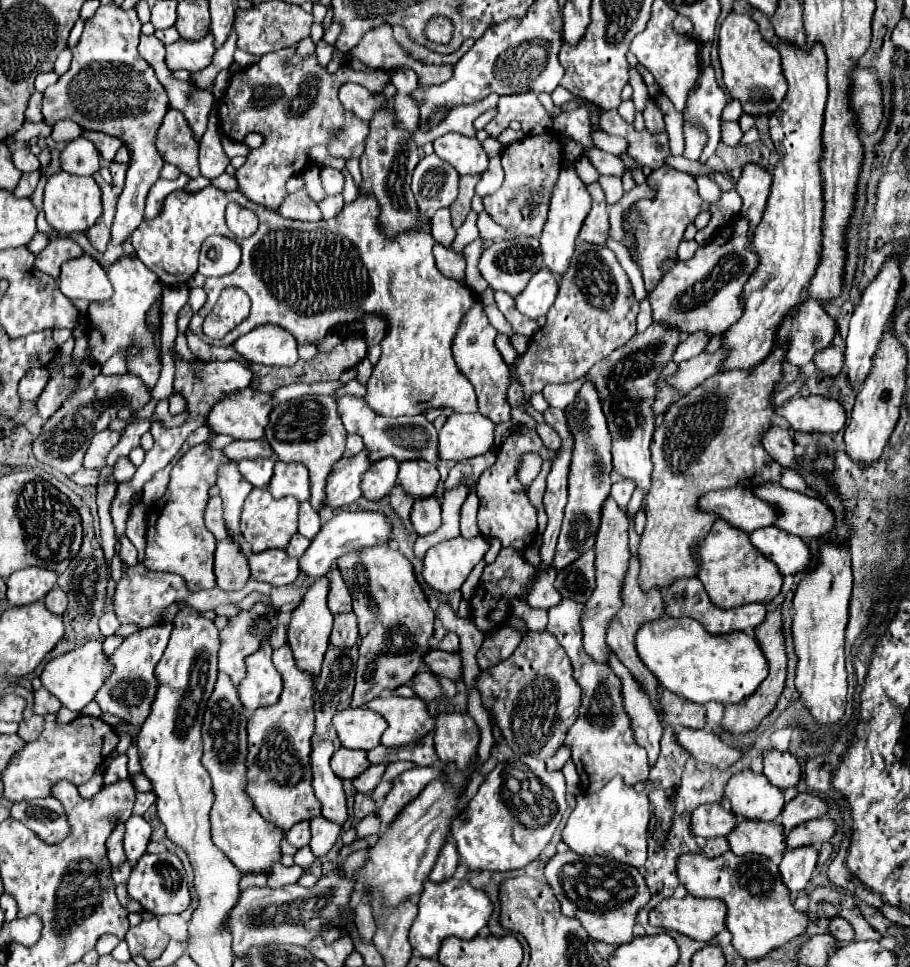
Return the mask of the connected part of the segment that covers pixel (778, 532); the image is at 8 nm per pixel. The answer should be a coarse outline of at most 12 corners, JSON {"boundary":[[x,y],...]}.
{"boundary":[[775,525],[749,541],[781,575],[803,571],[811,557],[801,537]]}

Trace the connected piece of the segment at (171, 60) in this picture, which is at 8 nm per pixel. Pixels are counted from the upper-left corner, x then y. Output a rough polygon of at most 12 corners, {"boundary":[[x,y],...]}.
{"boundary":[[213,37],[167,45],[171,71],[201,71],[215,53]]}

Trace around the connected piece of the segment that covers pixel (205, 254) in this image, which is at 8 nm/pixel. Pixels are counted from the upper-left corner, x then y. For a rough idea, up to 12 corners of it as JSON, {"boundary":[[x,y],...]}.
{"boundary":[[223,235],[201,245],[199,273],[221,277],[237,269],[239,245]]}

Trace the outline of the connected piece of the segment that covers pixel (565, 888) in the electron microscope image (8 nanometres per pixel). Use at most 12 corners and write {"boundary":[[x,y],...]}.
{"boundary":[[555,853],[545,877],[591,939],[633,939],[649,901],[639,869]]}

